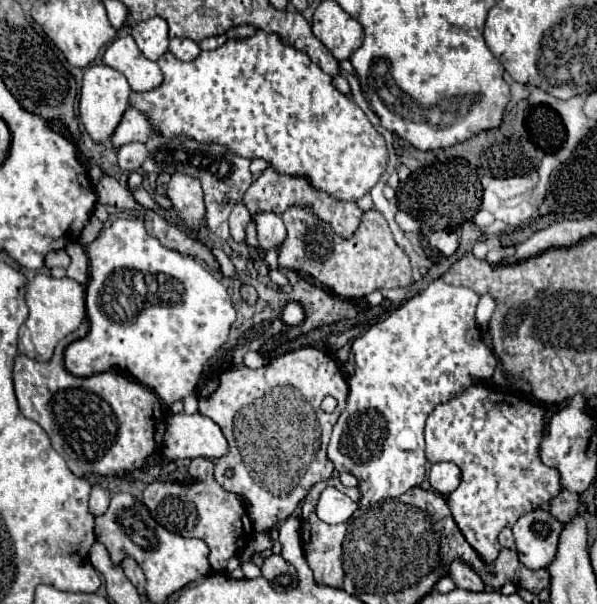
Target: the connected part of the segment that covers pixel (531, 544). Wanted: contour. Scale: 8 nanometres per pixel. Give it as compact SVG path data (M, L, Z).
M545 508L521 516L513 526L519 562L531 570L547 568L557 552L561 526Z

